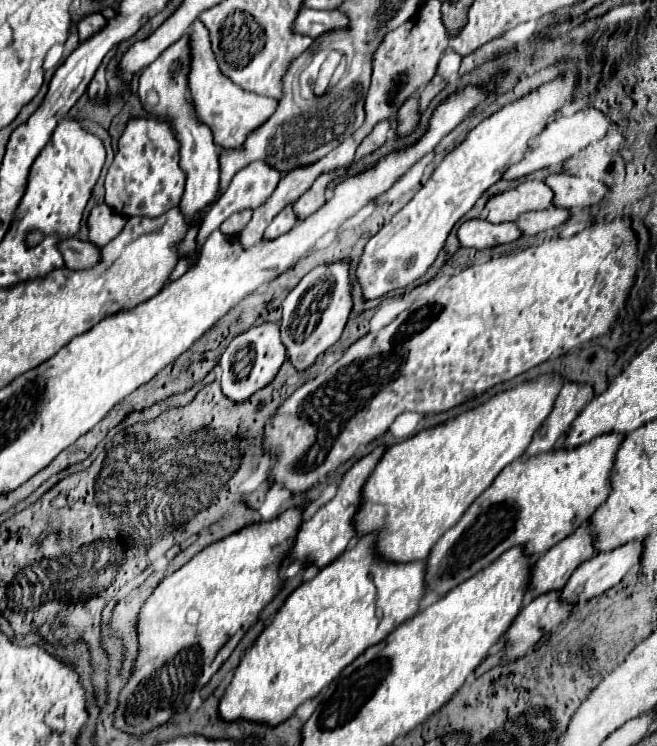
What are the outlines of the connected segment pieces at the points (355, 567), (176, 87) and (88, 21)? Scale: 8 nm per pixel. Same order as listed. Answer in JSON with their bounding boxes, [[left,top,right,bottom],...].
[[218,536,426,728],[138,36,220,266],[78,14,106,40]]

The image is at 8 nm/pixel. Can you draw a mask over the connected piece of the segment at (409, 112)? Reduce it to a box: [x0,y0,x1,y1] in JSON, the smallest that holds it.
[396,94,420,138]

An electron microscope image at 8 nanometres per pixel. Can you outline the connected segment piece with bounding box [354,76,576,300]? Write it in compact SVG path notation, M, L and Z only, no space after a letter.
M572 76L544 84L528 96L504 106L468 132L466 140L440 162L422 190L366 244L354 272L362 286L364 300L376 300L392 290L406 288L426 274L426 270L434 264L440 250L444 248L454 224L494 182L502 178L502 174L512 164L522 160L528 140L538 136L552 114L570 100L574 86L576 78Z

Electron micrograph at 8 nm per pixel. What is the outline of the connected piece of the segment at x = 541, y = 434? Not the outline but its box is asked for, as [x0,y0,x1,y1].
[524,384,592,456]

